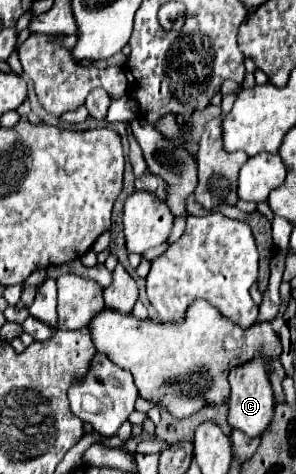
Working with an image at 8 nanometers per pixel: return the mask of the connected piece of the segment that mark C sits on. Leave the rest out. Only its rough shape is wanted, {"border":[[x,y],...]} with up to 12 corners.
{"border":[[264,356],[232,368],[230,426],[260,436],[274,418]]}

